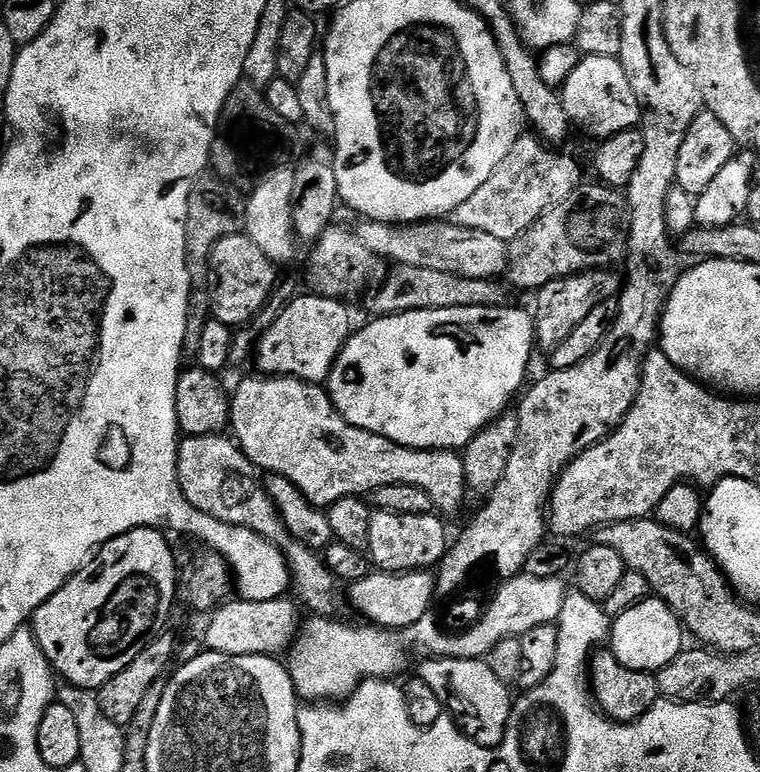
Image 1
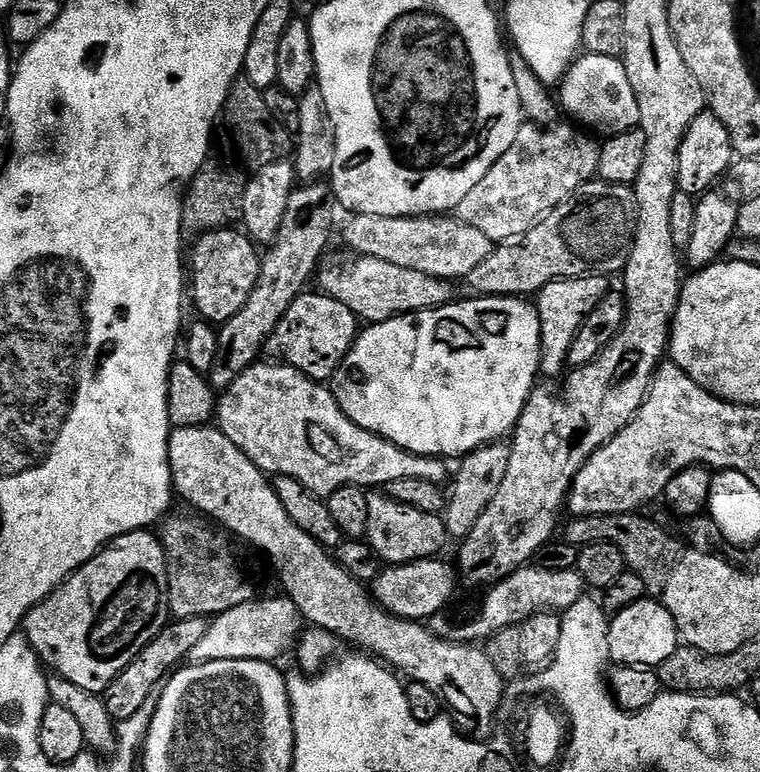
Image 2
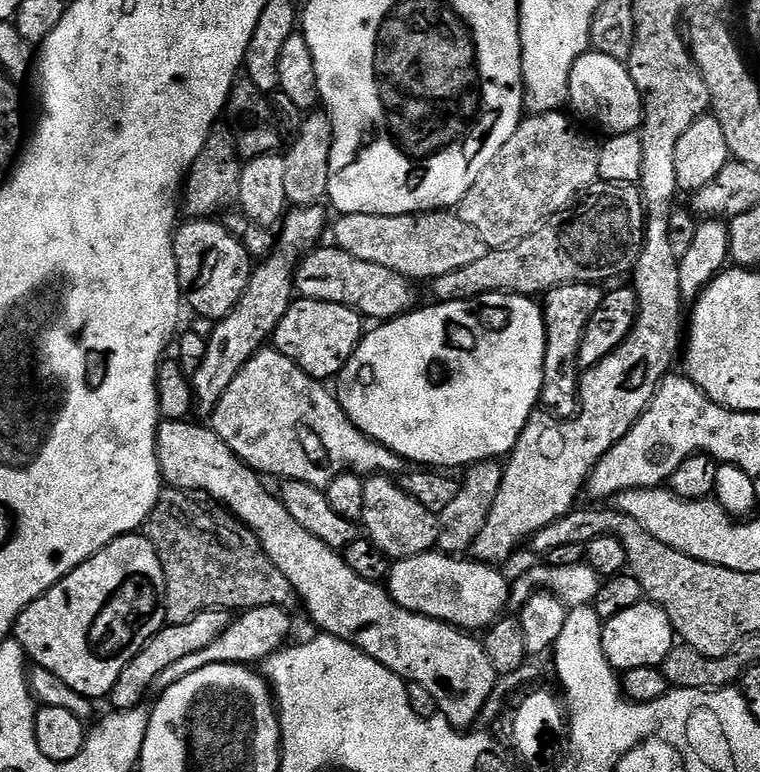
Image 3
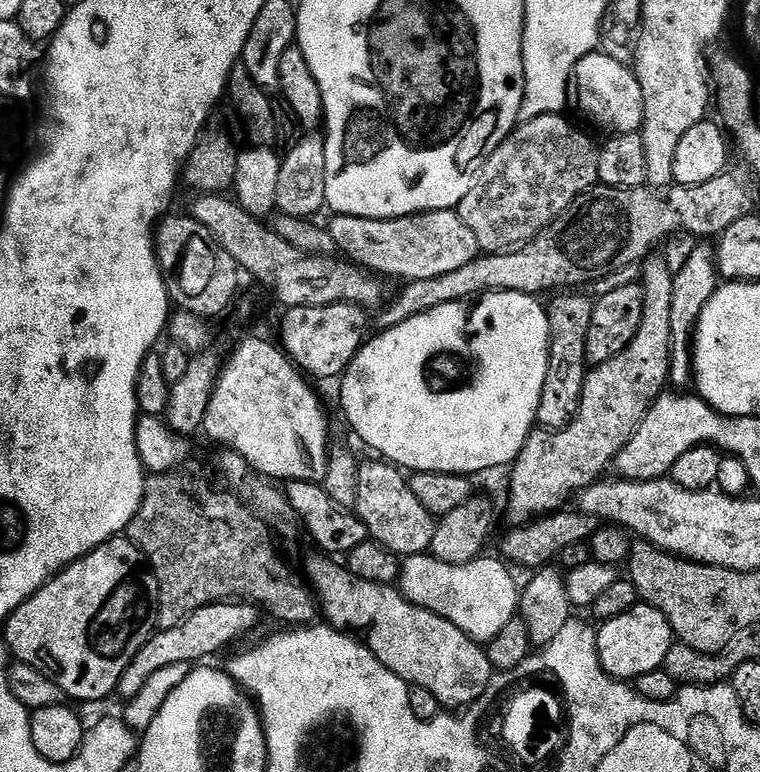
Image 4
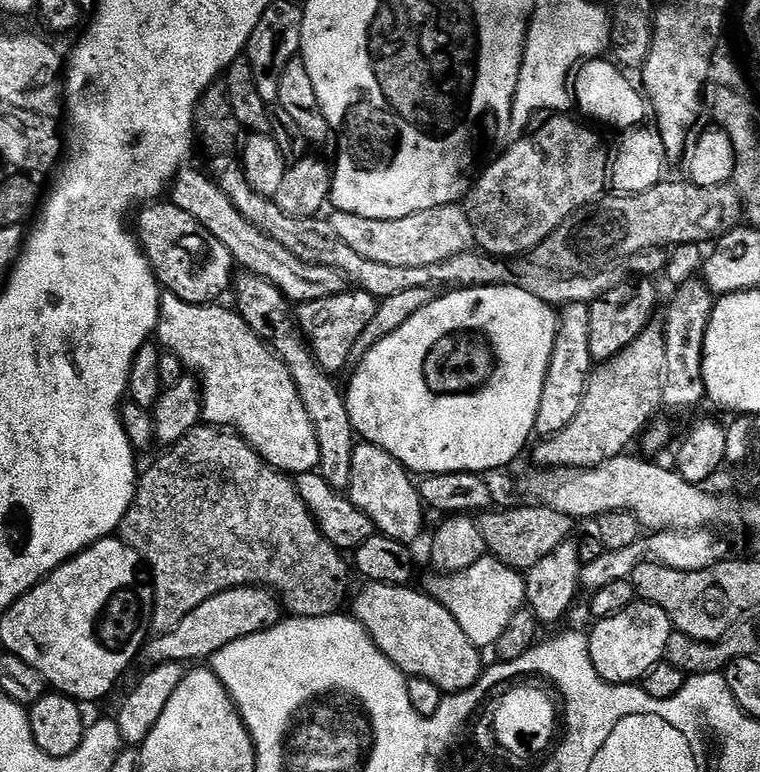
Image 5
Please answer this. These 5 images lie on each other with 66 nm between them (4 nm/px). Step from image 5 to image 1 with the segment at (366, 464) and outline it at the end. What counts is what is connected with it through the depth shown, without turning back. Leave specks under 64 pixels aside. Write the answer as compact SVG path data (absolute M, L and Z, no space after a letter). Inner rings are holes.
M373 511L366 549L381 572L422 572L439 565L450 547L448 528L436 514L390 514Z

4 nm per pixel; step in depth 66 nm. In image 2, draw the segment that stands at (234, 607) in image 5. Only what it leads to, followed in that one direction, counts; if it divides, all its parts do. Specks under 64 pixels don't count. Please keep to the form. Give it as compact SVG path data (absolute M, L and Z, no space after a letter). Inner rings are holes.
M202 616L185 620L173 619L168 623L160 631L158 638L154 638L154 642L150 642L150 646L146 646L146 650L142 650L142 654L138 654L138 658L134 658L134 662L130 662L130 666L126 666L126 670L122 670L118 678L114 678L114 682L110 682L110 686L102 693L110 718L119 722L133 717L142 709L154 688L163 685L187 661L190 650L194 650L195 644L206 635L208 625L209 621Z

